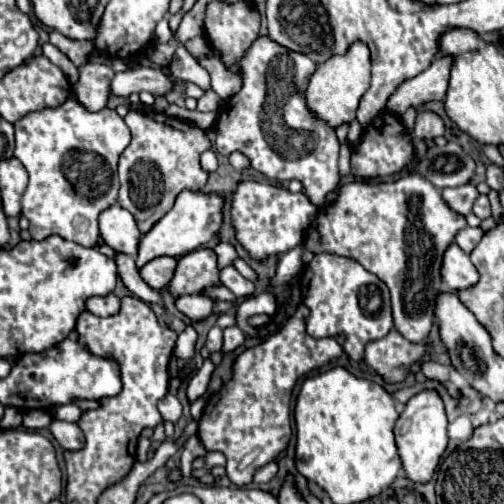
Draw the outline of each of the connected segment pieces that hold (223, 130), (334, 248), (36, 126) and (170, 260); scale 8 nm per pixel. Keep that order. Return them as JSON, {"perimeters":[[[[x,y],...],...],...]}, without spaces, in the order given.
{"perimeters":[[[[258,37],[252,43],[252,47],[244,53],[238,67],[244,73],[244,85],[218,111],[218,121],[216,121],[218,153],[222,155],[230,155],[234,151],[244,153],[252,161],[252,167],[264,173],[268,179],[278,179],[278,181],[298,179],[304,185],[304,191],[310,197],[310,201],[316,207],[322,207],[326,195],[334,191],[334,187],[340,181],[338,177],[340,141],[336,137],[336,129],[330,127],[326,121],[318,119],[316,113],[312,113],[306,105],[306,87],[312,73],[316,71],[316,63],[306,55],[282,49],[282,45],[274,45],[270,37]]],[[[418,173],[396,181],[352,181],[340,189],[332,205],[318,211],[302,249],[350,257],[378,275],[392,295],[396,331],[420,343],[432,329],[436,301],[444,291],[440,273],[444,251],[466,225],[466,217],[446,205],[442,191]]],[[[72,97],[58,109],[34,111],[14,123],[16,131],[16,151],[14,157],[22,161],[30,173],[26,193],[22,195],[22,215],[30,221],[30,235],[42,241],[50,235],[60,235],[82,247],[94,247],[98,243],[98,215],[112,207],[118,199],[118,159],[130,143],[130,129],[126,129],[124,119],[118,117],[114,109],[102,109],[98,113],[88,113]]],[[[156,257],[148,261],[144,267],[140,267],[138,273],[152,289],[164,289],[170,283],[170,277],[174,275],[174,265],[174,257]]]]}

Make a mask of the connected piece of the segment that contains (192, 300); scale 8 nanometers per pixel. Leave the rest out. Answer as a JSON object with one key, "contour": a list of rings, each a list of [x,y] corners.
{"contour":[[[194,295],[194,297],[178,297],[176,307],[180,313],[184,313],[192,323],[204,321],[212,315],[212,299],[206,295]]]}

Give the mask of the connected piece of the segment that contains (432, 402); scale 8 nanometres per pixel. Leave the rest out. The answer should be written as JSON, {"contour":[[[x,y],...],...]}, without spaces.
{"contour":[[[422,391],[406,403],[404,411],[400,413],[400,417],[396,421],[394,435],[396,435],[396,447],[398,447],[398,455],[402,461],[402,469],[410,481],[428,483],[432,479],[432,475],[440,463],[440,457],[448,445],[446,425],[448,425],[448,421],[446,421],[444,405],[436,391]]]}

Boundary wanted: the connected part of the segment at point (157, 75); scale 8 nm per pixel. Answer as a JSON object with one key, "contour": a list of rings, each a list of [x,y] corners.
{"contour":[[[134,67],[122,73],[116,73],[112,79],[112,95],[124,95],[148,91],[154,97],[168,95],[174,89],[174,77],[152,67]]]}

